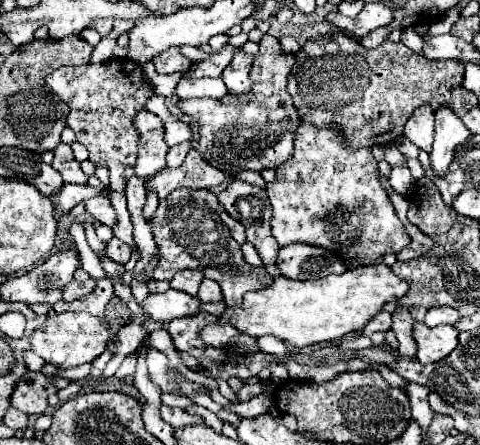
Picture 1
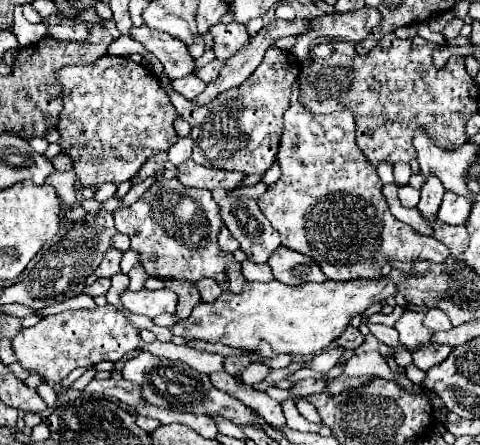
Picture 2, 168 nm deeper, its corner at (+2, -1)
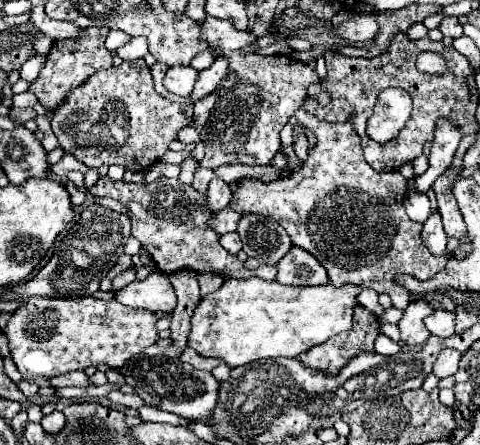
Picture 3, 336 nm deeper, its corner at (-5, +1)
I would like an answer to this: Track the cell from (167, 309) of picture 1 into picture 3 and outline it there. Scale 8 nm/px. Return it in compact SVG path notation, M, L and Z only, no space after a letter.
M153 271L143 281L133 281L121 291L115 291L115 299L127 307L149 309L153 313L171 313L177 305L169 275Z

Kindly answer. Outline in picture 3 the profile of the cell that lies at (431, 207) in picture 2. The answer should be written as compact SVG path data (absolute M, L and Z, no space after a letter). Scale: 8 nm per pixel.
M439 211L431 213L427 217L427 221L423 223L423 233L421 233L423 241L429 245L429 249L433 253L443 253L445 251L445 245L447 245L447 233L443 229L443 223L441 223L441 215Z

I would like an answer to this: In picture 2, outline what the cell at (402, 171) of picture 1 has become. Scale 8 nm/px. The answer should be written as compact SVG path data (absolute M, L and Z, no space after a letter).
M404 185L404 187L398 189L398 197L400 197L400 203L410 209L410 207L416 207L418 205L420 191L414 189L414 187L410 187L410 185Z

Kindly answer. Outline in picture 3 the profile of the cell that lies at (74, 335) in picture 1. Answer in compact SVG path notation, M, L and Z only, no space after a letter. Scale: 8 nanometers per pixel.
M29 297L25 307L13 313L5 335L9 339L11 357L23 379L51 379L101 363L117 369L123 367L131 357L159 341L155 321L155 313L127 307L115 299Z

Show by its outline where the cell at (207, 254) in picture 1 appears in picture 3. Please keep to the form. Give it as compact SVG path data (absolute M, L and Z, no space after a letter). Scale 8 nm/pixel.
M101 177L97 185L89 189L89 193L117 199L129 209L133 237L141 241L145 251L149 251L157 269L167 275L179 269L189 269L197 273L217 273L225 279L247 279L253 276L268 281L276 279L275 266L264 264L257 269L247 269L237 259L237 255L227 253L219 245L219 233L209 225L209 219L215 217L215 213L205 207L207 195L199 193L193 185L185 185L179 179L157 183L111 183L109 177Z

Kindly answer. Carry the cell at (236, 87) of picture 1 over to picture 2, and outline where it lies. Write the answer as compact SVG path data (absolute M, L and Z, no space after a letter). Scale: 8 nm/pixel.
M216 23L216 27L210 27L208 33L214 37L214 47L212 51L216 53L216 59L220 59L222 63L226 59L230 59L240 47L244 47L250 39L246 25L242 23Z

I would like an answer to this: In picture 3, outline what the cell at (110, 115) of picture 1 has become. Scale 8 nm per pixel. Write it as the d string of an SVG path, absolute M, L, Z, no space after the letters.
M143 59L123 61L121 65L113 65L111 69L101 69L91 75L83 85L75 87L65 103L55 109L51 119L51 129L57 135L65 153L71 153L77 161L85 163L89 169L99 169L101 165L119 165L125 171L145 171L153 163L157 163L167 151L169 143L177 139L177 131L187 127L193 117L193 105L183 107L159 95L155 91L151 69Z

